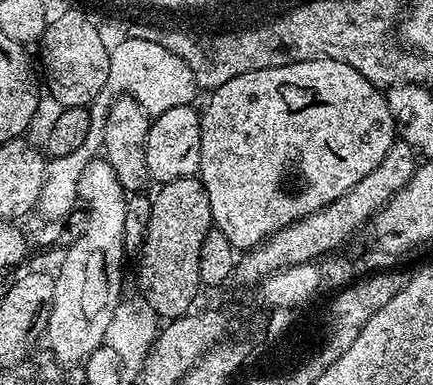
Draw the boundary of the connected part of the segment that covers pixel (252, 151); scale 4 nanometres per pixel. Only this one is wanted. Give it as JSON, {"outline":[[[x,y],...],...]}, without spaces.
{"outline":[[[324,58],[288,64],[280,68],[264,68],[263,70],[244,72],[240,76],[228,80],[228,84],[217,86],[209,98],[210,103],[207,104],[206,110],[201,111],[200,164],[202,169],[200,177],[208,192],[208,204],[212,208],[214,226],[220,232],[224,232],[224,236],[228,236],[228,240],[238,252],[245,252],[253,246],[259,246],[269,234],[274,234],[280,228],[332,204],[332,200],[344,196],[344,192],[348,192],[348,188],[352,188],[352,184],[360,184],[360,180],[364,180],[364,176],[368,176],[368,172],[372,172],[372,168],[376,168],[376,164],[380,164],[380,160],[384,160],[384,152],[388,152],[388,148],[396,140],[394,118],[389,110],[389,104],[386,102],[385,93],[379,87],[371,84],[367,78],[360,76],[360,72],[356,72],[356,68],[352,68],[340,60]]]}

